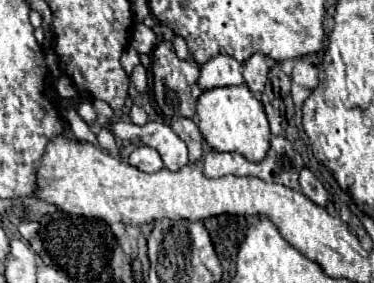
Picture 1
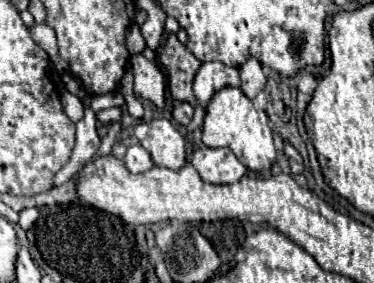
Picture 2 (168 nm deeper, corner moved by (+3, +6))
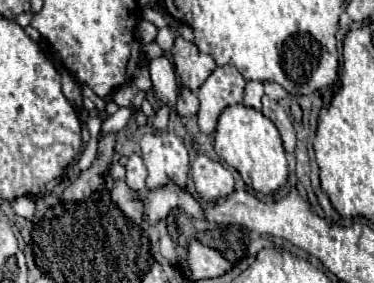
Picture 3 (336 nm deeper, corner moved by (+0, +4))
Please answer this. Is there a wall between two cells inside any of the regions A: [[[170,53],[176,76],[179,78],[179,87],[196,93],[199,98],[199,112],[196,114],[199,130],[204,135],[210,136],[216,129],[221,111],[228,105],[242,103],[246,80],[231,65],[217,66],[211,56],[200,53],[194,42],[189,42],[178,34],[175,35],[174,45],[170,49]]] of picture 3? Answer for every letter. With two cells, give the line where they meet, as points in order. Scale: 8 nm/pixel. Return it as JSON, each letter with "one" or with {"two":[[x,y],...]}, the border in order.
{"A":{"two":[[217,66],[198,87],[197,93]]}}

